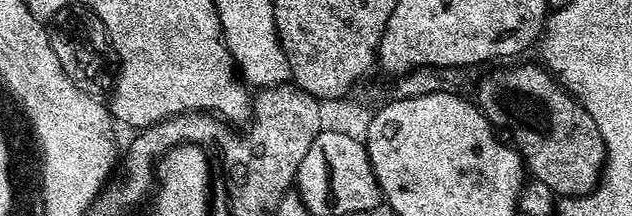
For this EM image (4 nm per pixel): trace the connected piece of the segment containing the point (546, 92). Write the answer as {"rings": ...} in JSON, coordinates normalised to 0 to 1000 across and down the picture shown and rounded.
{"rings":[[[845,292],[799,310],[788,347],[777,352],[761,403],[758,491],[775,569],[791,579],[799,565],[812,602],[810,676],[823,699],[842,824],[869,856],[881,912],[930,903],[949,852],[951,801],[957,782],[957,657],[948,616],[948,579],[941,579],[935,523],[929,523],[929,505],[922,505],[922,486],[861,306]]]}

